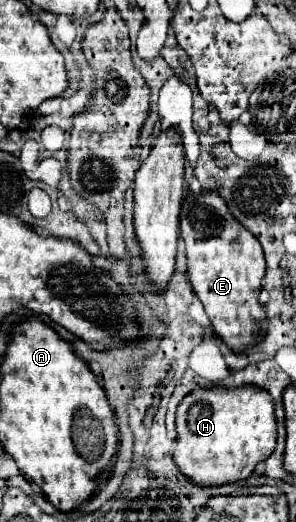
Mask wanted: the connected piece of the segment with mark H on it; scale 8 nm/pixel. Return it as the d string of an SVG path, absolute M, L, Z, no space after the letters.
M197 387L185 395L175 415L177 445L173 459L181 473L197 485L225 485L245 479L259 461L265 461L277 441L273 399L261 387Z

